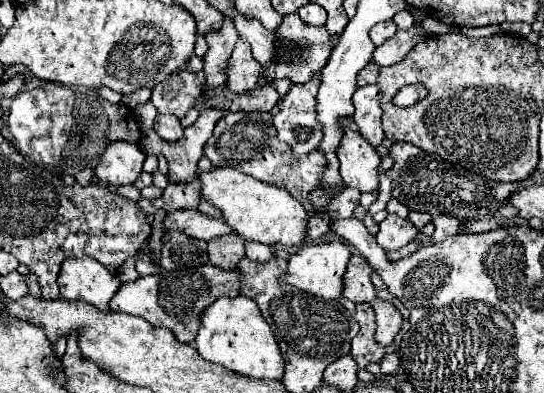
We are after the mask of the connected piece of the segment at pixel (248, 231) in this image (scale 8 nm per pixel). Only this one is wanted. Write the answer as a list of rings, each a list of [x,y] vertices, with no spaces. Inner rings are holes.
[[[212,169],[210,173],[200,173],[202,181],[202,197],[208,203],[218,207],[228,221],[228,225],[242,235],[246,241],[258,241],[264,245],[282,245],[294,247],[306,241],[306,223],[308,213],[302,203],[284,187],[276,187],[270,183],[262,183],[250,175],[244,175],[236,169]]]

